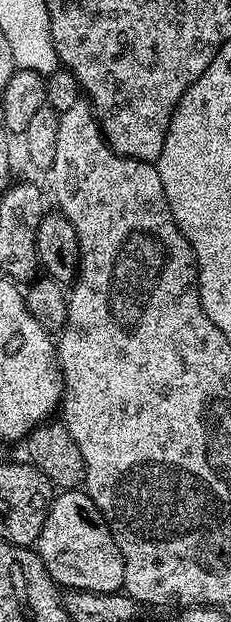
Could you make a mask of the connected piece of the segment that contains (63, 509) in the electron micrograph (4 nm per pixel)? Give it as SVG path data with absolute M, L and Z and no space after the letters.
M83 489L65 490L53 497L42 524L42 532L36 537L34 549L52 581L65 591L115 594L124 585L122 552L102 512Z

